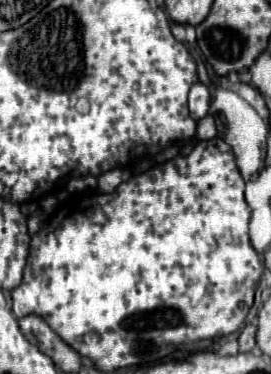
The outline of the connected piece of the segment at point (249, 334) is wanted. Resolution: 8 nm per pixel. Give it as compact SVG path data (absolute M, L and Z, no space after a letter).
M247 324L239 334L239 352L251 352L255 348L255 326Z

